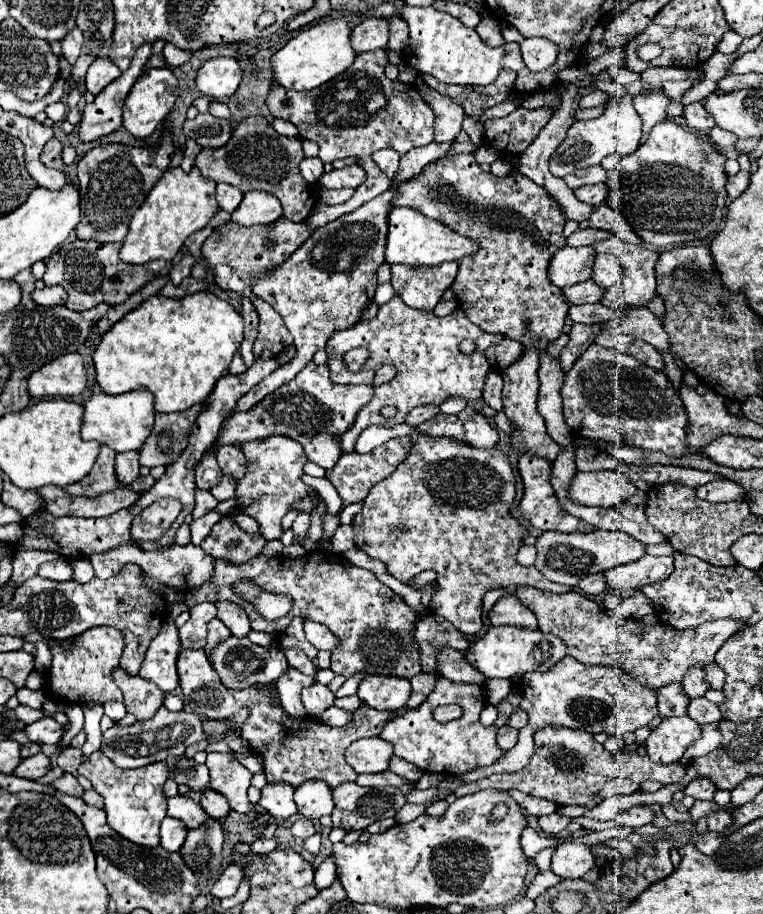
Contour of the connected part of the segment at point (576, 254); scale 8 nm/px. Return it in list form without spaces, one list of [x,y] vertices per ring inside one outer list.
[[[564,246],[560,248],[548,264],[548,278],[552,284],[558,288],[572,286],[578,282],[584,282],[592,276],[592,262],[594,262],[596,252],[592,246],[584,248],[570,248]]]

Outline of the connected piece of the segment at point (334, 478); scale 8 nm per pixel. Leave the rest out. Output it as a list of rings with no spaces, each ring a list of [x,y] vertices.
[[[392,438],[386,444],[374,448],[368,454],[358,454],[358,452],[342,452],[340,460],[336,462],[336,466],[332,470],[326,470],[326,478],[334,484],[334,488],[338,490],[340,498],[342,498],[342,508],[354,504],[354,502],[364,502],[364,498],[368,496],[370,488],[374,484],[378,484],[380,480],[388,478],[396,466],[400,462],[404,462],[404,458],[408,456],[412,448],[412,442],[408,438]]]

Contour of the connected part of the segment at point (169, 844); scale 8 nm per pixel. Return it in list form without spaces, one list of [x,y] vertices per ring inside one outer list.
[[[166,816],[160,826],[160,844],[164,846],[164,850],[180,850],[186,840],[186,834],[188,828],[178,818]]]

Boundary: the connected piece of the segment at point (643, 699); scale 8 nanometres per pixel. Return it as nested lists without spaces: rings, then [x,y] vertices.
[[[564,656],[554,668],[546,672],[524,674],[520,706],[528,714],[528,724],[520,730],[518,744],[508,750],[496,766],[464,774],[464,782],[476,782],[488,774],[498,772],[498,768],[500,772],[516,772],[524,768],[532,758],[532,734],[540,726],[556,724],[586,730],[590,734],[606,732],[610,736],[624,736],[626,732],[634,732],[636,728],[646,726],[658,716],[656,690],[636,682],[636,678],[620,666],[582,664],[572,656]]]

